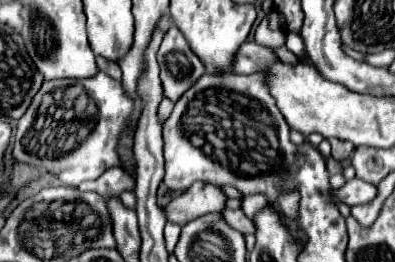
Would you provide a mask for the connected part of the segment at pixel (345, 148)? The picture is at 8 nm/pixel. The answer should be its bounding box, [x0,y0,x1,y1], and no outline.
[331,138,353,162]

